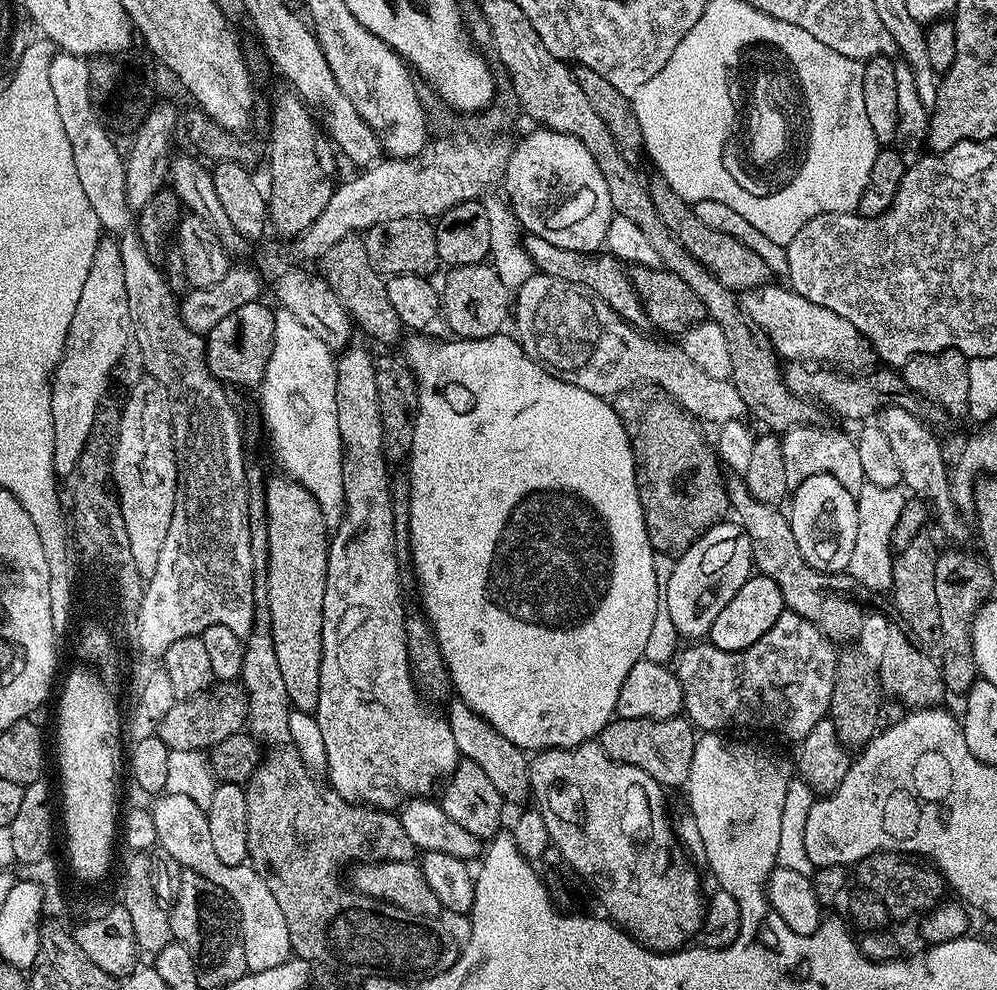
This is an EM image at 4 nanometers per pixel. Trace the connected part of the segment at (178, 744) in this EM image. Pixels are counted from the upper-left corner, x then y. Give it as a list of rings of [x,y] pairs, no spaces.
[[[216,682],[204,692],[177,699],[170,706],[170,710],[166,710],[166,714],[159,717],[158,735],[162,738],[162,742],[166,742],[166,746],[172,750],[194,750],[195,752],[207,753],[223,739],[241,731],[247,725],[247,717],[248,701],[241,685],[236,682]]]

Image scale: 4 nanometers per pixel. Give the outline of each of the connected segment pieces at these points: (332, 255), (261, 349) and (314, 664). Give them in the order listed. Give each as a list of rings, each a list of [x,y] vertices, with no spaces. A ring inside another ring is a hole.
[[[353,234],[342,238],[328,253],[322,257],[324,264],[323,279],[328,281],[334,294],[339,298],[349,317],[369,336],[380,344],[392,344],[401,339],[402,325],[394,306],[390,306],[390,294],[386,294],[386,280],[381,273],[370,266],[366,258],[366,246],[359,235]]]
[[[259,299],[246,302],[234,310],[234,314],[226,314],[226,318],[222,318],[222,322],[218,322],[218,326],[206,334],[204,353],[208,359],[208,368],[213,378],[225,386],[237,384],[240,388],[256,390],[264,380],[266,366],[274,350],[276,312],[262,303]]]
[[[283,474],[265,483],[264,497],[268,515],[268,609],[274,655],[278,657],[289,705],[297,712],[315,713],[322,674],[322,598],[326,594],[330,524],[310,490]]]

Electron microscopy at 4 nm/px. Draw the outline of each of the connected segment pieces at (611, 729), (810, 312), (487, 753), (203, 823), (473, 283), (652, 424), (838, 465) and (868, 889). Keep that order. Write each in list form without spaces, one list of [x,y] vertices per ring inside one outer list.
[[[683,715],[673,720],[639,720],[613,718],[601,730],[598,742],[611,760],[617,760],[630,766],[638,766],[650,774],[665,789],[671,790],[687,785],[690,774],[690,762],[694,762],[694,746],[698,739],[697,729],[691,720]]]
[[[775,282],[750,288],[739,297],[744,315],[768,336],[768,341],[785,361],[809,366],[835,366],[839,371],[860,374],[873,367],[874,352],[861,332],[832,310],[818,306],[793,292],[791,287],[779,288]]]
[[[456,698],[453,701],[448,712],[446,711],[446,719],[454,733],[454,742],[458,745],[461,757],[476,763],[490,777],[490,782],[494,782],[498,794],[502,794],[502,798],[509,805],[520,804],[524,799],[527,801],[530,796],[530,760],[525,749],[514,746],[510,738],[502,738],[502,734],[498,734],[498,730],[494,730],[490,722],[474,714],[474,710],[470,710],[464,700]]]
[[[182,794],[161,795],[150,809],[157,831],[156,843],[159,851],[170,854],[170,858],[180,863],[181,869],[202,874],[202,878],[210,878],[210,882],[221,888],[235,904],[236,912],[240,916],[240,933],[242,946],[246,950],[248,972],[274,970],[274,966],[282,966],[282,962],[293,959],[290,930],[286,930],[286,917],[278,907],[278,901],[274,899],[270,886],[266,886],[263,875],[255,872],[251,863],[226,866],[226,862],[218,862],[218,854],[214,854],[214,845],[210,838],[207,811]]]
[[[491,263],[471,264],[448,268],[448,277],[442,284],[442,320],[448,323],[453,337],[461,340],[477,340],[501,335],[504,323],[509,323],[514,308],[514,296],[507,284],[498,278]]]
[[[633,386],[627,388],[625,392],[620,392],[614,397],[614,407],[618,418],[622,422],[622,426],[626,430],[626,434],[630,438],[630,446],[634,454],[634,462],[636,463],[636,485],[638,486],[638,498],[642,502],[642,510],[644,511],[644,521],[646,522],[646,530],[648,537],[652,543],[652,550],[662,555],[670,555],[673,557],[681,556],[698,538],[702,538],[702,534],[706,534],[706,530],[710,530],[716,524],[721,523],[725,519],[724,515],[729,515],[730,505],[728,502],[727,490],[725,488],[725,477],[720,477],[722,473],[721,465],[718,463],[718,456],[715,451],[708,449],[708,444],[704,441],[704,436],[700,433],[701,425],[695,416],[692,416],[684,407],[667,392],[661,392],[656,386]]]
[[[801,422],[789,427],[788,431],[780,436],[786,486],[794,490],[802,482],[806,482],[806,478],[814,478],[814,474],[830,474],[830,478],[838,478],[838,482],[842,482],[846,490],[856,494],[866,481],[862,474],[862,462],[858,459],[858,446],[855,439],[834,428],[820,427]]]
[[[875,852],[862,858],[854,865],[854,880],[864,887],[861,889],[865,893],[875,896],[882,902],[882,906],[886,906],[893,921],[908,920],[911,916],[923,917],[945,899],[946,881],[939,871],[917,862],[903,852]]]

